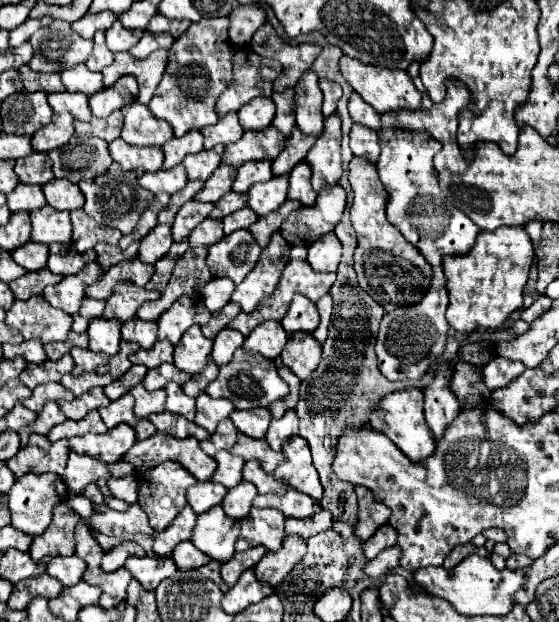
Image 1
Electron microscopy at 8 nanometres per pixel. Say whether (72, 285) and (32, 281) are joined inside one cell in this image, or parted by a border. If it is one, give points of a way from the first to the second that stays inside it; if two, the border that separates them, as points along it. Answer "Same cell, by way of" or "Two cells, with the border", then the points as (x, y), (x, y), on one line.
Two cells, with the border (42, 295), (43, 290), (45, 290), (47, 286), (59, 284), (59, 282), (63, 280), (64, 277)

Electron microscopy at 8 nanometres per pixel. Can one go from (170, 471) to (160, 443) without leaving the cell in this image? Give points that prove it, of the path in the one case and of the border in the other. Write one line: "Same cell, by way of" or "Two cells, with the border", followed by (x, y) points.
Two cells, with the border (149, 470), (155, 468), (156, 465), (173, 461), (177, 462), (177, 464), (182, 464), (183, 468), (186, 468), (187, 472), (190, 473)

